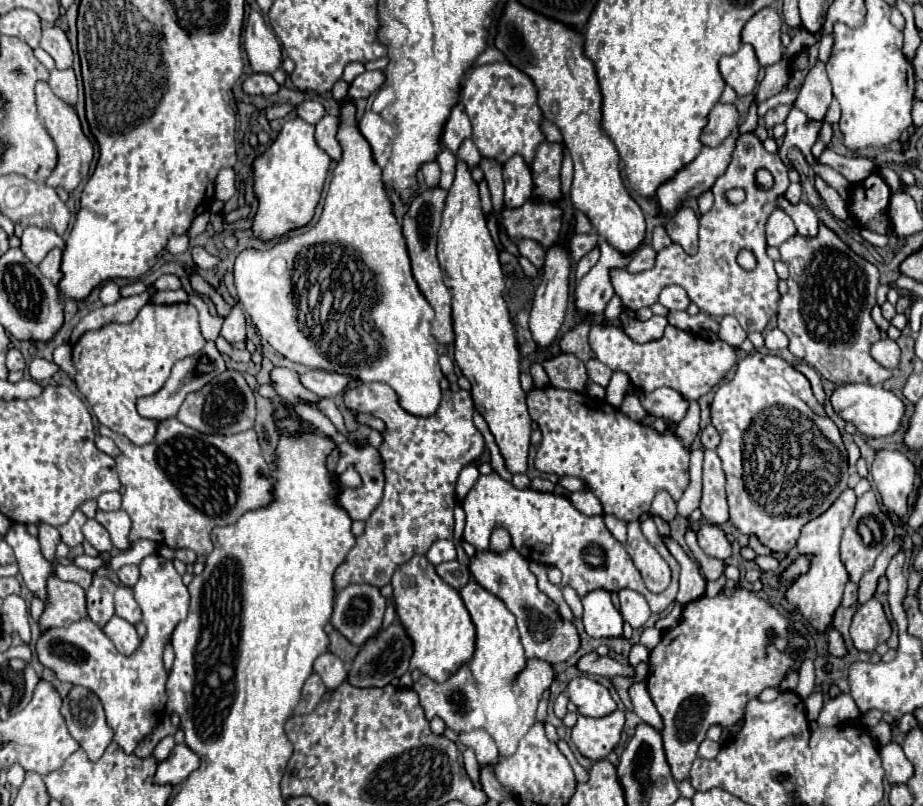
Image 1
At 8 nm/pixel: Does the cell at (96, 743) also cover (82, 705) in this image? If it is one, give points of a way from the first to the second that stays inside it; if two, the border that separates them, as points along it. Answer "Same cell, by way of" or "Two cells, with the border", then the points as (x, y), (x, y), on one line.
Same cell, by way of (84, 726)

